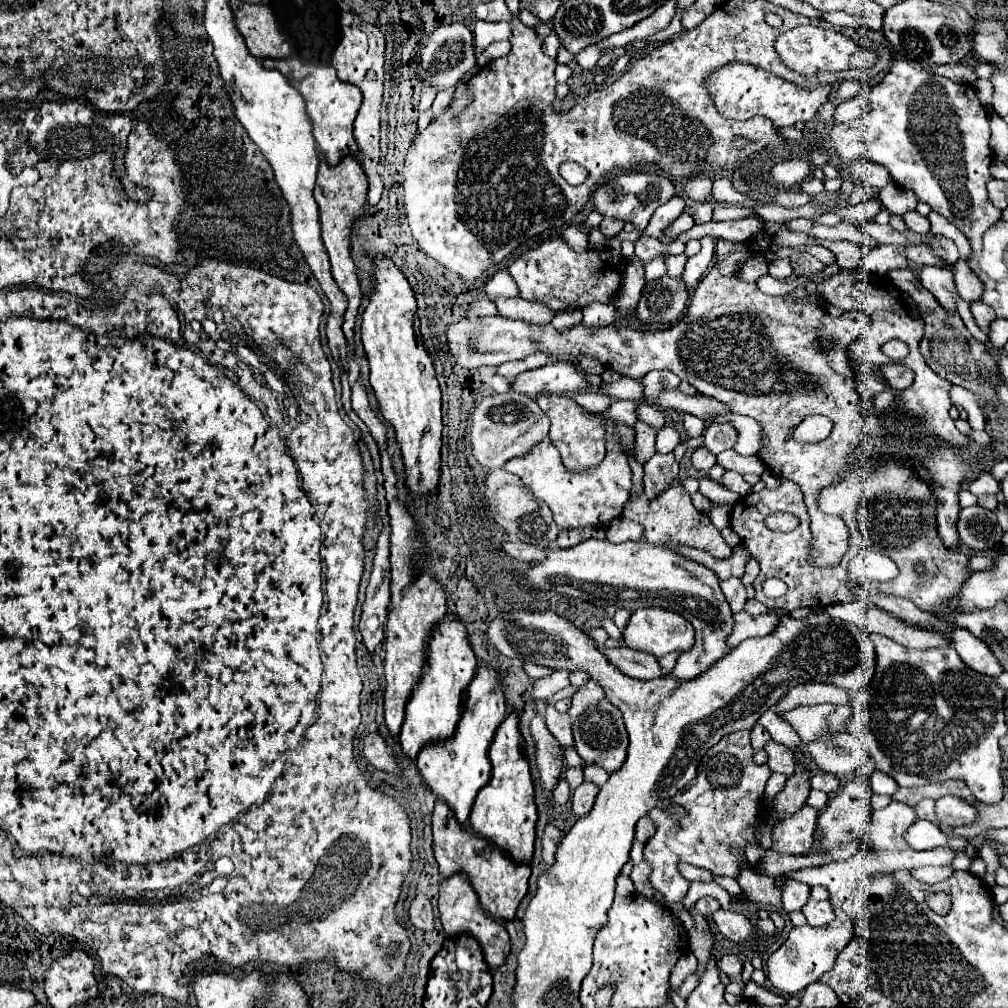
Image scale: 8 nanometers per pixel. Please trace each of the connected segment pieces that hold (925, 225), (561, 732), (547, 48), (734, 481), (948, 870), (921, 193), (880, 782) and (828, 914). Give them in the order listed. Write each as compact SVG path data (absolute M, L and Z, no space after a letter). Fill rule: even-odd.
M908 211L902 215L904 223L908 225L910 231L916 231L916 233L928 233L930 231L930 221L926 217L922 217L918 211Z
M546 705L544 719L546 719L546 725L548 725L550 733L558 739L558 743L564 749L574 747L574 739L572 739L572 719L566 713L558 713L552 705Z
M552 33L550 37L546 37L546 41L542 43L542 49L544 49L544 53L546 53L548 57L552 57L552 59L556 59L558 47L560 47L560 41L558 41L558 37L556 37L554 33Z
M726 471L722 476L722 483L741 497L746 497L752 492L752 486L743 479L742 475L734 471Z
M920 867L920 869L912 871L914 877L918 877L924 883L930 883L930 885L948 879L952 873L954 873L952 867Z
M898 59L894 61L890 73L870 92L870 100L868 94L861 96L859 92L858 99L862 103L862 109L860 105L850 105L850 113L852 113L850 119L836 121L833 115L830 141L832 141L832 149L836 157L844 165L858 161L862 157L868 157L874 163L884 165L890 171L892 179L896 179L902 187L912 189L918 201L928 203L936 213L946 217L952 225L956 225L970 239L972 253L966 263L978 275L978 255L982 249L982 237L986 231L990 231L990 227L994 227L1000 221L1000 209L992 205L992 201L988 199L988 191L986 191L986 183L988 179L992 179L990 163L994 157L988 147L988 141L990 141L988 113L978 101L974 87L960 85L950 79L932 75L924 69L916 69L908 65L906 61ZM936 81L940 81L940 89L936 89L934 85Z
M874 771L870 775L870 783L872 783L874 793L880 793L880 795L894 795L896 789L898 789L898 783L892 781L892 777L888 777L886 773L880 773L880 771Z
M828 899L826 901L808 901L802 907L802 913L808 919L808 925L812 925L812 927L828 925L832 921L832 917L834 917L834 909L832 909Z

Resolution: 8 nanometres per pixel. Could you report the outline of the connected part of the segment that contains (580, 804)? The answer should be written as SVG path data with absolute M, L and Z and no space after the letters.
M584 781L572 795L572 811L578 817L584 817L592 809L596 795L598 795L598 785L594 785L590 781Z

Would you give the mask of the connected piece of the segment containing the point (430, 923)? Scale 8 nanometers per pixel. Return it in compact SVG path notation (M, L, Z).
M418 893L408 909L408 917L410 923L422 931L432 931L434 929L434 917L432 917L432 909L430 909L430 901L426 895Z

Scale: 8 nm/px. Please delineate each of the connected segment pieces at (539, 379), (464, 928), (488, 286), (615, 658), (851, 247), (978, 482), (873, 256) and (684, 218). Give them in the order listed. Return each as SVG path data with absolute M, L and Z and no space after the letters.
M552 361L540 369L530 369L528 373L520 373L510 383L512 391L524 393L528 397L536 397L540 393L558 393L572 395L586 387L584 373L574 367L570 361Z
M452 875L452 877L448 877L440 883L438 911L440 911L440 921L442 921L446 937L458 937L462 933L472 935L480 943L482 953L484 953L484 961L488 963L490 969L498 969L500 965L504 965L504 961L510 953L510 937L508 937L502 923L494 921L492 917L488 917L482 911L482 907L478 903L478 897L476 897L476 893L474 893L474 889L472 889L472 885L468 883L466 877Z
M496 271L486 283L484 283L484 295L486 297L516 297L518 295L518 287L514 283L514 279L506 273L506 271Z
M602 647L602 653L608 657L608 661L612 665L616 665L628 677L634 677L634 679L662 677L656 657L652 657L644 651L634 651L634 649L626 649L626 647L618 647L618 649Z
M816 239L818 245L826 247L832 251L842 251L842 257L844 257L844 269L841 270L854 270L860 265L862 258L862 251L858 245L850 243L850 241L830 241L828 239Z
M990 472L982 473L968 485L968 491L976 496L984 493L996 495L999 489L999 483L990 475Z
M880 245L872 249L870 255L864 257L862 265L876 273L886 273L892 269L906 269L908 261L904 255L904 249L900 245Z
M684 211L670 227L668 227L668 233L666 233L666 237L662 239L662 243L664 245L668 245L678 233L682 233L682 231L688 231L690 227L694 225L694 219L692 219L692 213L690 211Z

